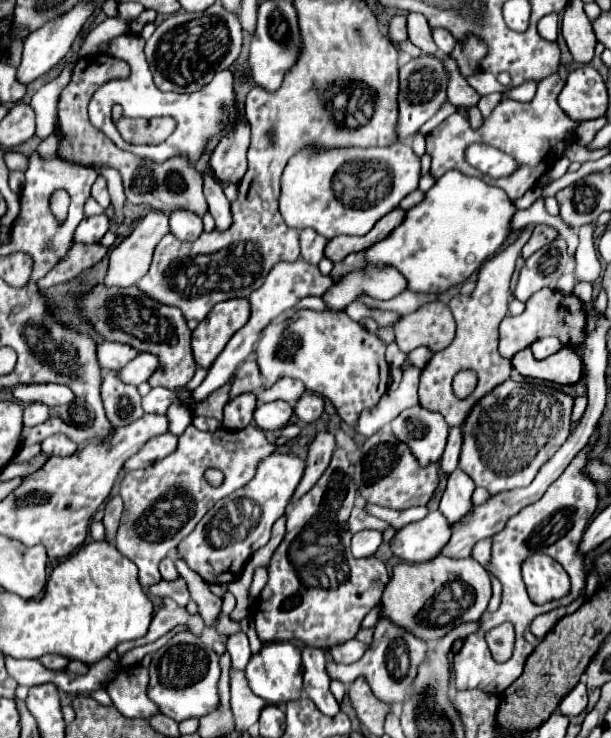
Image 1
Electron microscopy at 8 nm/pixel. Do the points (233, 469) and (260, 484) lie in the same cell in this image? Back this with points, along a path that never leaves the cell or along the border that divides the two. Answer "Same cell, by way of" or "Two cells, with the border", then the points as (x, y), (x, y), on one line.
Two cells, with the border (226, 497), (246, 486), (256, 475), (258, 464), (268, 457)

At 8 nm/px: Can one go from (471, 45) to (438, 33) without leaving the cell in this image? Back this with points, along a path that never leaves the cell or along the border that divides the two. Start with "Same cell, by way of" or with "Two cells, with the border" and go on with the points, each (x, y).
Two cells, with the border (445, 55), (447, 53), (450, 53), (454, 49), (457, 39)

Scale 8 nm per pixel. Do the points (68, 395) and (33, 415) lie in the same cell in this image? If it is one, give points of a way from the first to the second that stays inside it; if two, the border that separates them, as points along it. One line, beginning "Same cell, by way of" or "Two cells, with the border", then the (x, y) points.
Two cells, with the border (24, 404), (29, 404), (30, 402), (41, 402), (42, 404), (46, 404), (46, 406), (49, 406), (53, 411)

